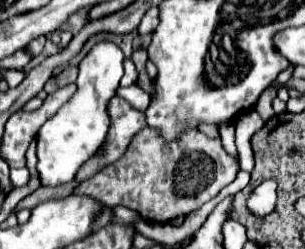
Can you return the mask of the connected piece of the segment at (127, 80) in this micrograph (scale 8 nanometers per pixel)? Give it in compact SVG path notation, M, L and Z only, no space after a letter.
M124 60L123 68L124 68L124 74L120 80L119 86L128 87L134 85L138 73L132 60Z

